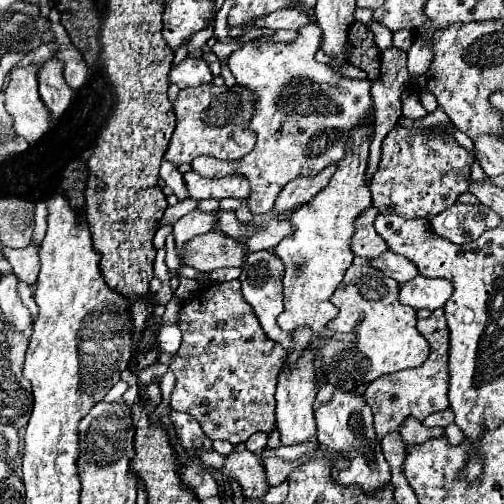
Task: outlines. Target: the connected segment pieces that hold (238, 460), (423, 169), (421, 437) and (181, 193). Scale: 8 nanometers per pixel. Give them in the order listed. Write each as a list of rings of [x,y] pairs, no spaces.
[[[237,444],[235,450],[229,454],[227,464],[223,466],[223,474],[233,476],[241,484],[243,494],[249,498],[261,498],[271,488],[267,484],[267,474],[261,458],[249,452],[245,444]]]
[[[393,128],[383,140],[381,164],[369,186],[373,196],[373,206],[379,208],[379,212],[383,212],[385,206],[393,206],[397,214],[405,218],[415,218],[415,216],[419,218],[429,214],[435,216],[443,212],[447,206],[451,206],[459,194],[467,192],[471,164],[473,164],[473,156],[467,150],[463,150],[453,138],[437,138],[437,134],[409,134],[409,130]]]
[[[407,418],[401,426],[401,438],[405,444],[415,446],[415,444],[423,444],[431,438],[441,438],[445,434],[443,428],[427,428],[421,422],[417,422],[415,418]]]
[[[163,162],[163,164],[161,164],[161,178],[163,178],[165,184],[175,192],[175,196],[177,196],[179,200],[189,198],[187,184],[185,184],[181,172],[177,170],[177,166],[171,166],[169,162]]]

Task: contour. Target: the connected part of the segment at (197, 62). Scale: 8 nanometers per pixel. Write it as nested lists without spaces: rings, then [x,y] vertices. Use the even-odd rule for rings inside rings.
[[[185,58],[177,68],[173,68],[169,80],[173,80],[179,88],[189,88],[211,83],[213,75],[203,58]]]

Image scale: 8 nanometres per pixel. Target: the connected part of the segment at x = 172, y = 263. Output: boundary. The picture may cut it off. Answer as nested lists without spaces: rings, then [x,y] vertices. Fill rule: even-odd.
[[[173,234],[167,236],[165,248],[166,248],[165,264],[167,265],[168,269],[177,270],[181,266],[181,260],[175,250],[175,239]]]

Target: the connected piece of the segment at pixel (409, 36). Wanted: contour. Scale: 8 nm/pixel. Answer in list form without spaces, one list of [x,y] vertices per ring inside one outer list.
[[[411,30],[393,32],[393,46],[397,46],[397,48],[403,50],[403,52],[407,52],[411,44],[413,44],[413,32],[411,32]]]

